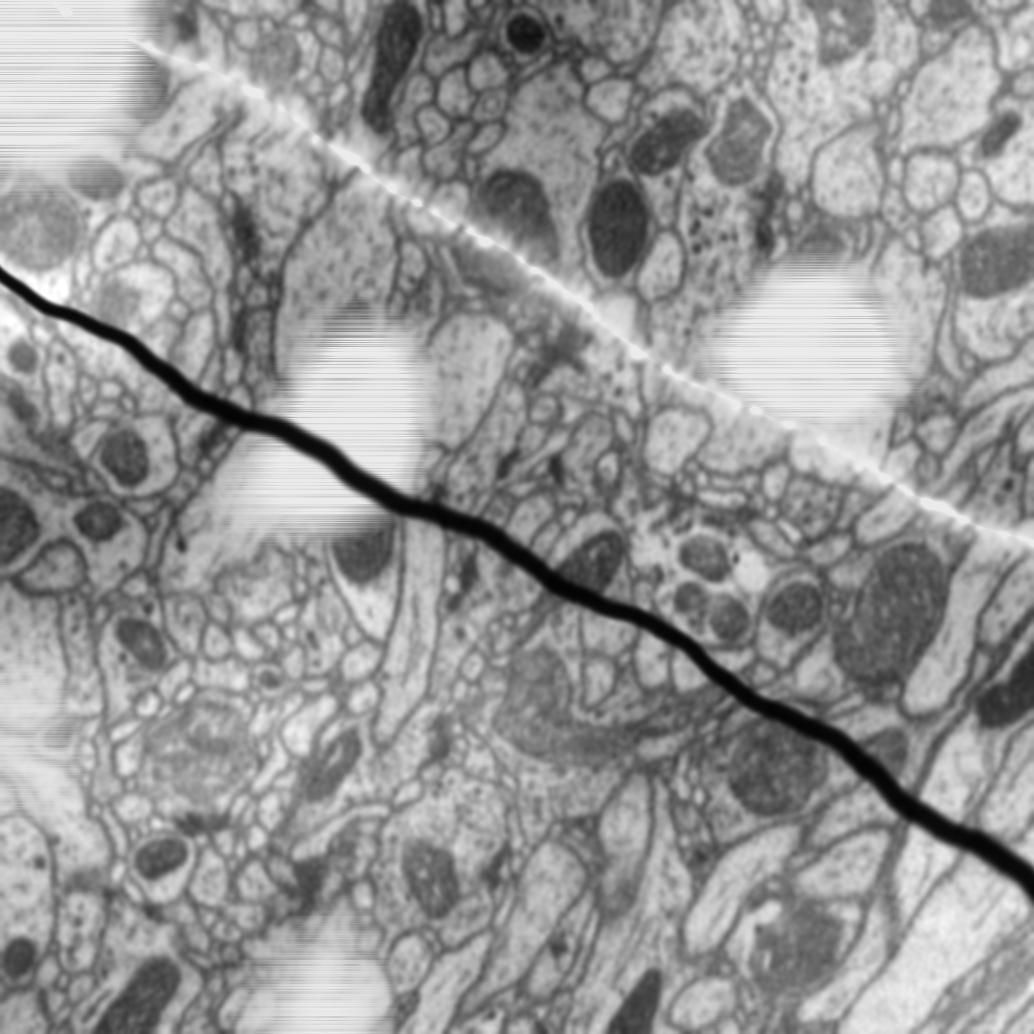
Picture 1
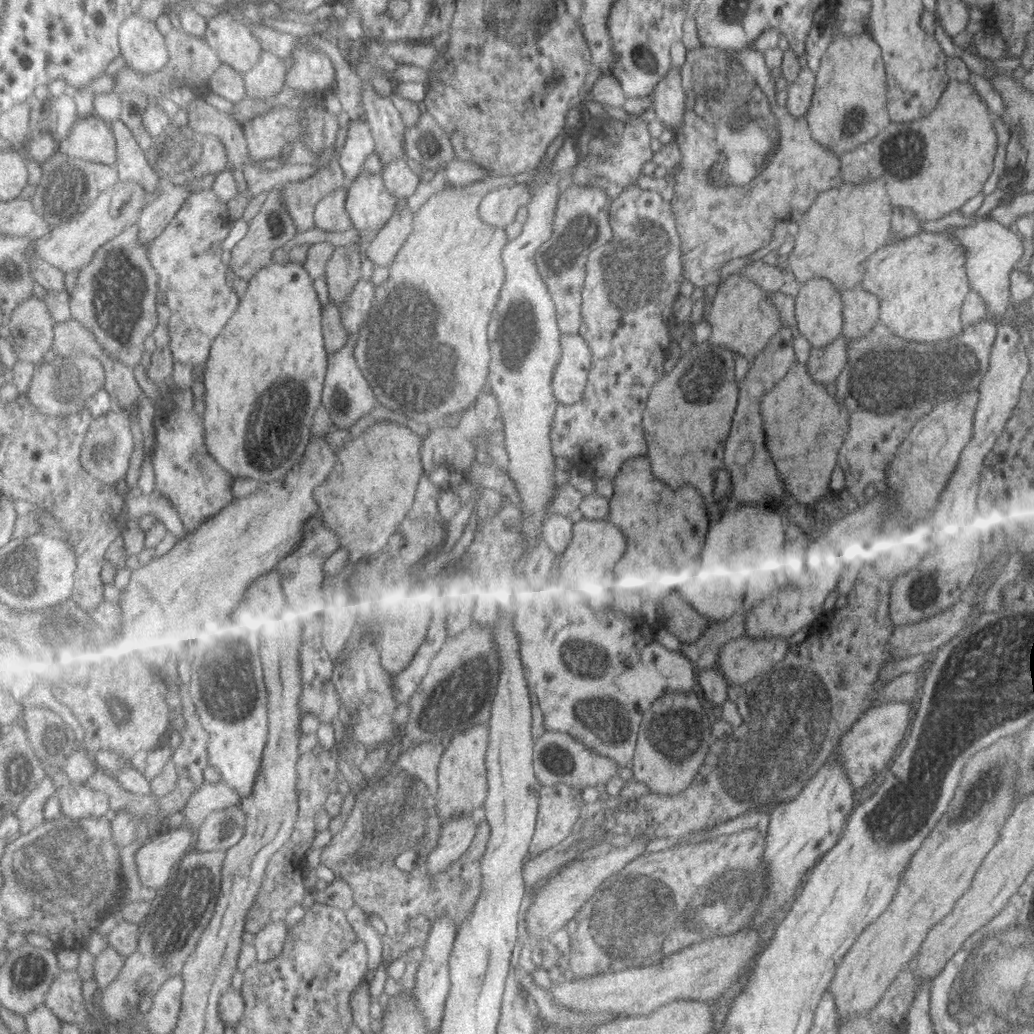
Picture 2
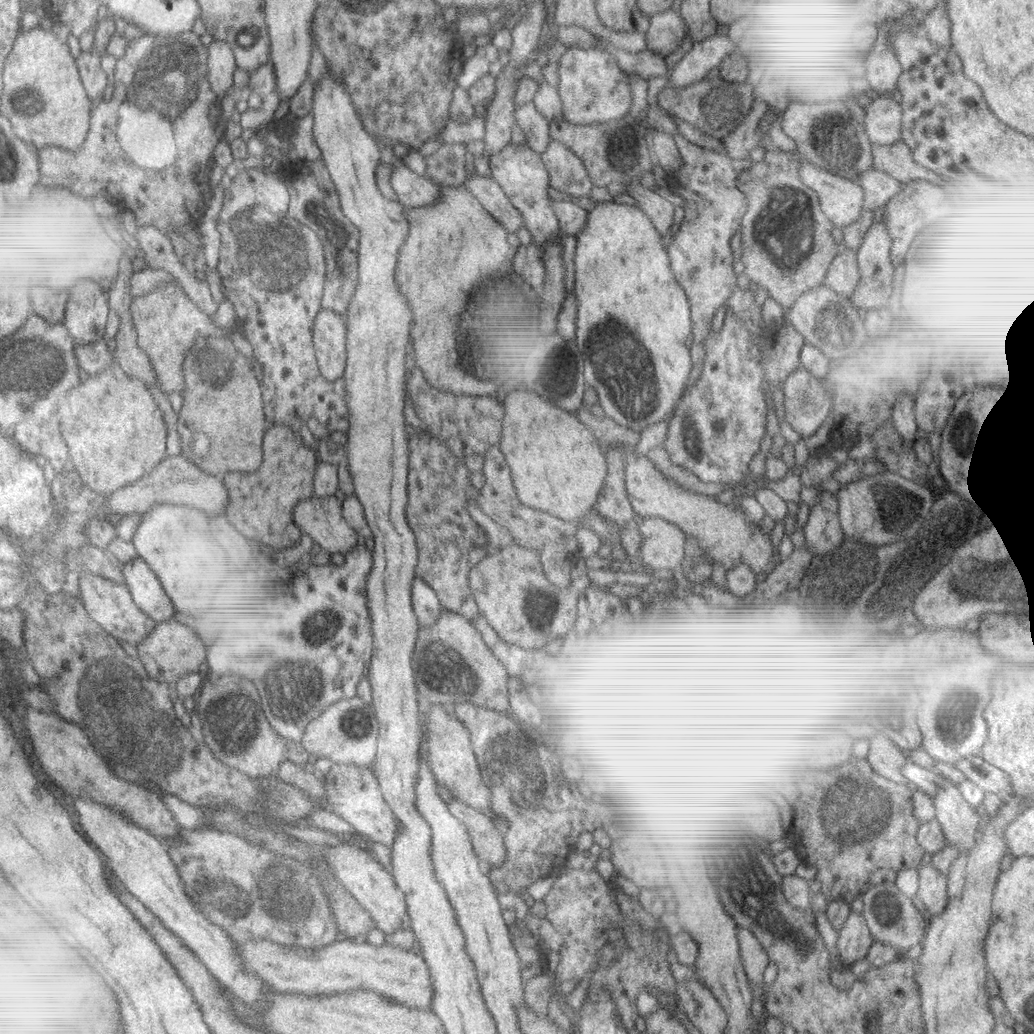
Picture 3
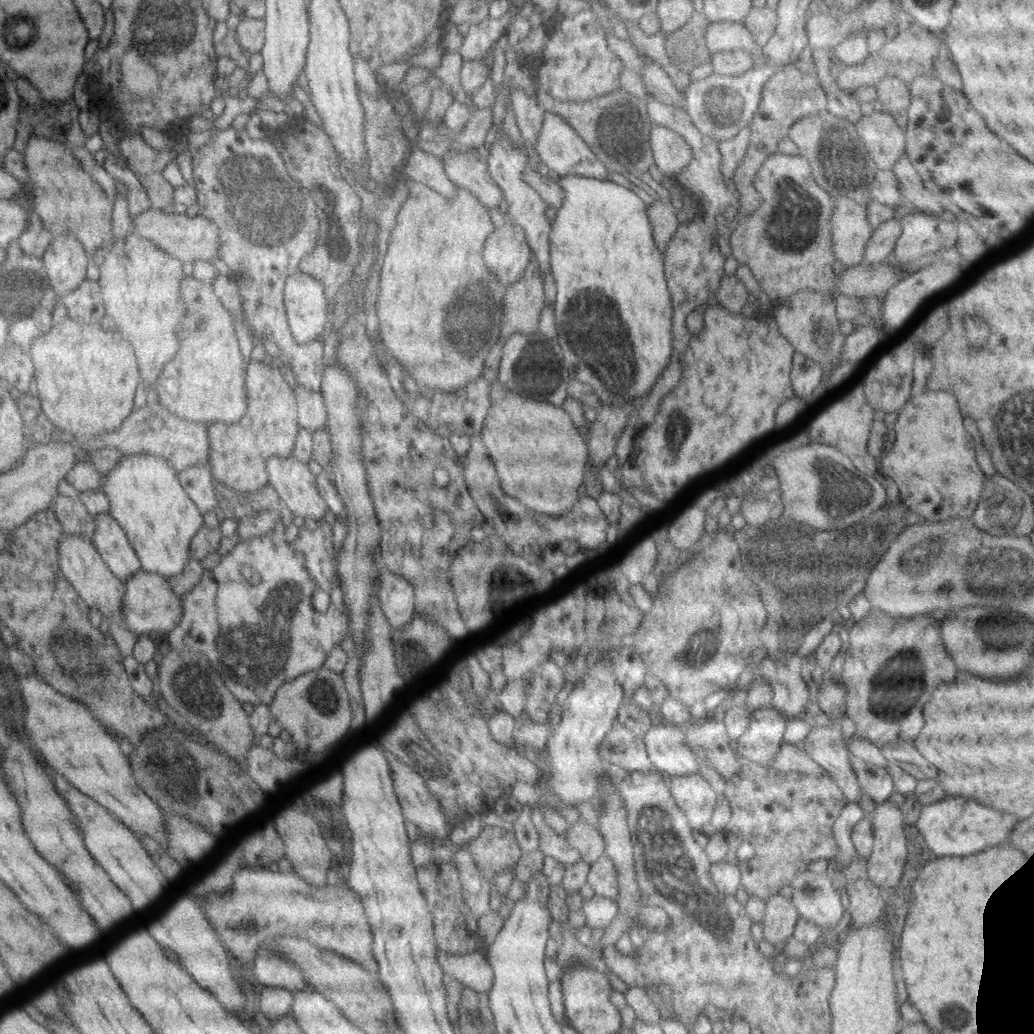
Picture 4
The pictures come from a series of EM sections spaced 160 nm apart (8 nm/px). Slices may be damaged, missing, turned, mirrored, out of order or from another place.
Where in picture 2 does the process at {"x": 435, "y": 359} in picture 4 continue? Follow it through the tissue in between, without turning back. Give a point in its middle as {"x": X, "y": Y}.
{"x": 448, "y": 276}

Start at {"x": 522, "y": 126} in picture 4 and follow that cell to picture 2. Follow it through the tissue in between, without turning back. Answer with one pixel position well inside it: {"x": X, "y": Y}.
{"x": 359, "y": 142}

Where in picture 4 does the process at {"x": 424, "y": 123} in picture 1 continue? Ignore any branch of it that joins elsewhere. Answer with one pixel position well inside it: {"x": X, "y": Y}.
{"x": 560, "y": 149}

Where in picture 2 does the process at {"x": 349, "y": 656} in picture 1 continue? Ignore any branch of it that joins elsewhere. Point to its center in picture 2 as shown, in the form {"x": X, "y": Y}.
{"x": 212, "y": 798}

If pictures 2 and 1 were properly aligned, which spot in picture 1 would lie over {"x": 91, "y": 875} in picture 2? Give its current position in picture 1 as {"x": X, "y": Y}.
{"x": 230, "y": 755}

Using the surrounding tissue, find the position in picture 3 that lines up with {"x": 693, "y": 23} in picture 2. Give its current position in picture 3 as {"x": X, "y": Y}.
{"x": 194, "y": 5}

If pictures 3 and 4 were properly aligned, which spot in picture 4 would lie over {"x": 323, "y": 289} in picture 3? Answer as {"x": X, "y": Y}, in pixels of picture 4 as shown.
{"x": 307, "y": 248}

